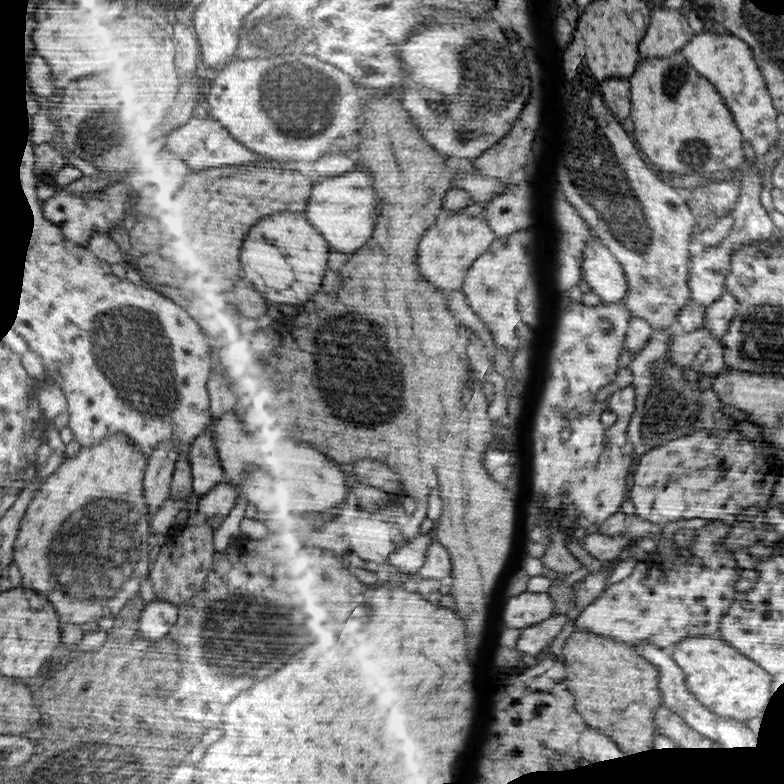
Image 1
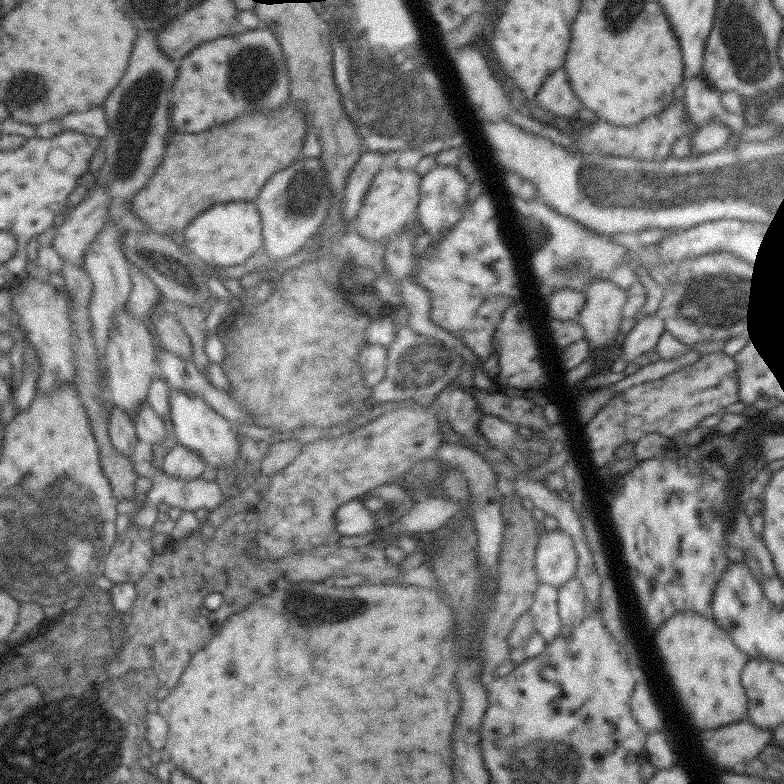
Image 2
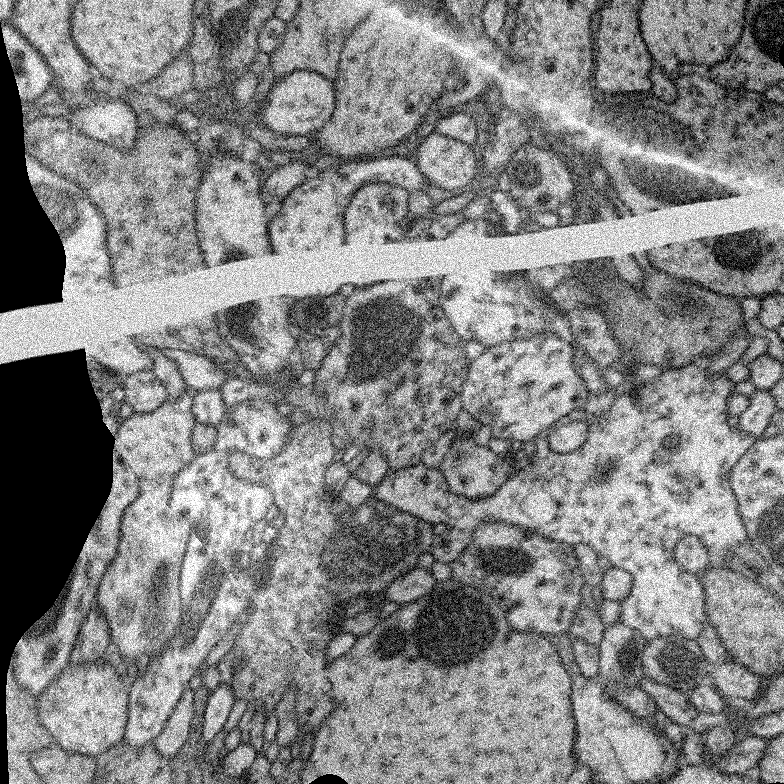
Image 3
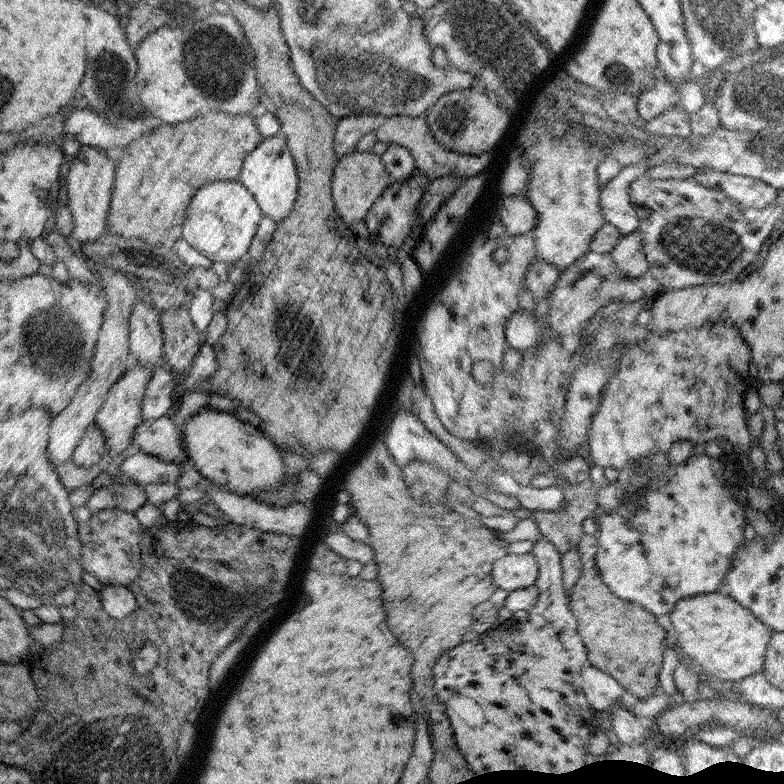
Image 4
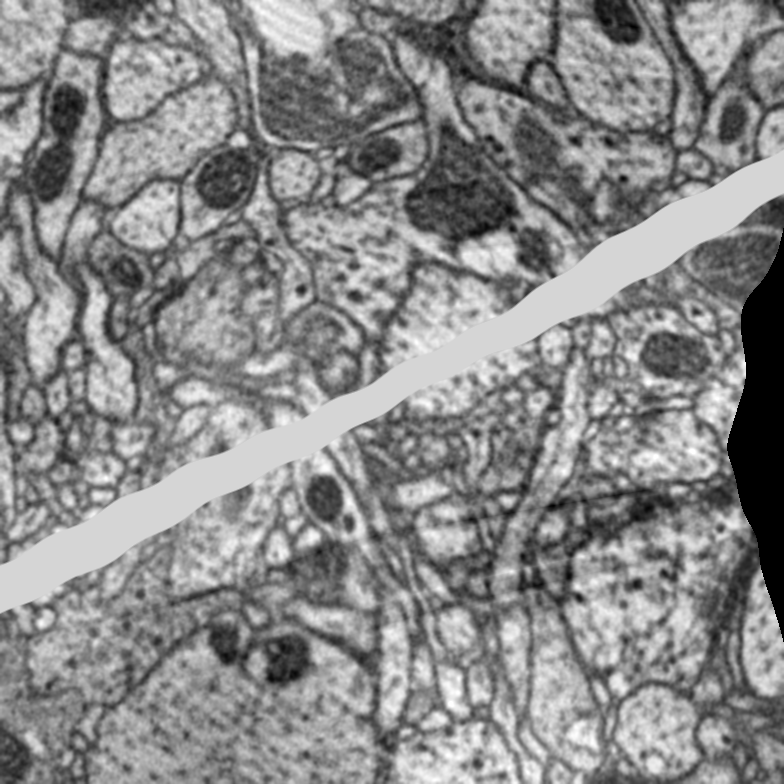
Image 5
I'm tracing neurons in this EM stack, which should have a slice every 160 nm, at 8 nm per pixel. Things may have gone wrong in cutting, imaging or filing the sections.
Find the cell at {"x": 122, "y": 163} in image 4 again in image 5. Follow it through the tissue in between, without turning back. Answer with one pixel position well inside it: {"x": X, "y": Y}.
{"x": 167, "y": 145}

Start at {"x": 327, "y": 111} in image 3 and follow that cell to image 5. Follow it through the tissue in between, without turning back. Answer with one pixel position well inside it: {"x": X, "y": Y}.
{"x": 140, "y": 75}

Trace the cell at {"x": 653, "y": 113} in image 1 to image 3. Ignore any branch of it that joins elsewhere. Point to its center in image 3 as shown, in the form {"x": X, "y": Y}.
{"x": 694, "y": 11}

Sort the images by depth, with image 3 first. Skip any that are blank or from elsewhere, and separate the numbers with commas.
3, 5, 2, 4, 1

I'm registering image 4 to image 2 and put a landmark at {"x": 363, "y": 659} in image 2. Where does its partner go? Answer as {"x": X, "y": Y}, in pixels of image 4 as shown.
{"x": 330, "y": 638}

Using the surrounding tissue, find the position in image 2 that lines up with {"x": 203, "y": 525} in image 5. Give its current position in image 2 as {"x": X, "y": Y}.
{"x": 266, "y": 509}

